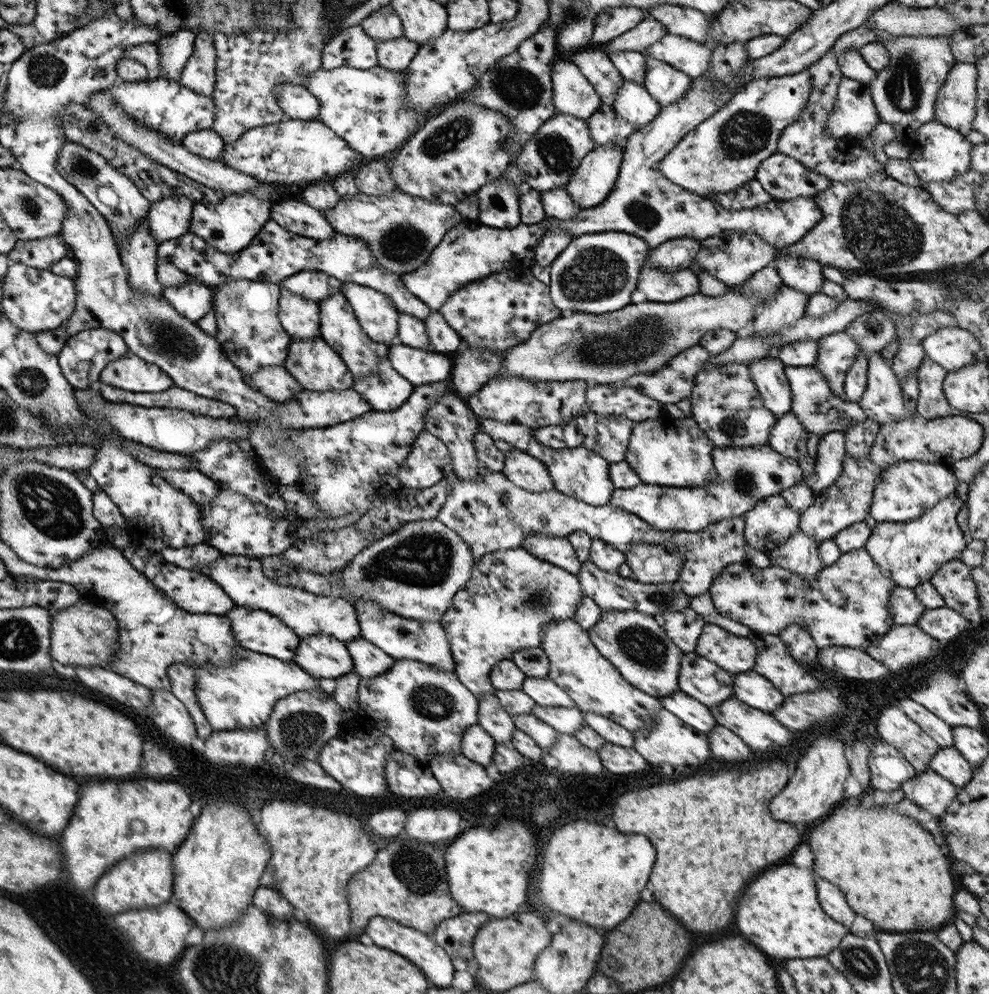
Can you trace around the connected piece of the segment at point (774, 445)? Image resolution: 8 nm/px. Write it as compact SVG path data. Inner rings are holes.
M791 412L776 417L775 424L770 428L767 445L779 454L797 460L805 456L807 431Z

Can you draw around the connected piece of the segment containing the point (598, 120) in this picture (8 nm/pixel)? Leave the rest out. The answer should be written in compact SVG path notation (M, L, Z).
M600 103L596 112L586 120L589 138L595 145L616 145L632 134L631 124L621 120L612 106Z

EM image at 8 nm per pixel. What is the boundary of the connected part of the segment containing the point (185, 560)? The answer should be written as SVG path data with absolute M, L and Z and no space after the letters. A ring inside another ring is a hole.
M206 543L192 544L181 548L164 548L159 553L172 565L189 570L197 570L222 555L216 548Z

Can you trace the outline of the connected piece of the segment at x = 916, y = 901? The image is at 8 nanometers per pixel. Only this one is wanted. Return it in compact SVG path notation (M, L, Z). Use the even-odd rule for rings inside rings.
M851 801L851 806L837 806L829 816L825 815L821 824L809 832L807 846L813 852L812 868L815 874L835 884L843 892L853 912L871 920L875 926L883 926L887 932L931 930L955 918L955 888L947 858L941 854L937 842L921 827L920 822L899 814L892 806L874 804L863 808L857 801Z

